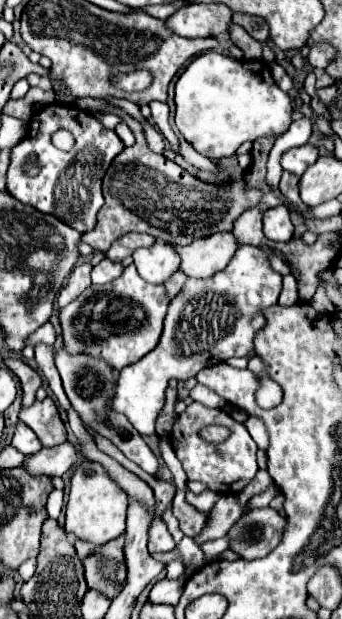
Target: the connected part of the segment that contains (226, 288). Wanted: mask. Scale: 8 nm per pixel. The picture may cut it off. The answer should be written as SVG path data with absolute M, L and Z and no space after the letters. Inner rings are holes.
M248 244L240 246L236 250L236 254L232 256L232 260L228 262L228 266L224 270L216 272L214 276L210 276L206 280L188 278L182 292L170 302L170 308L168 308L168 314L164 320L164 332L162 332L162 338L160 338L160 344L156 346L156 350L152 350L152 354L146 354L140 362L126 366L120 372L112 408L116 412L124 414L142 436L156 434L154 422L156 422L158 412L164 406L164 390L168 388L168 380L170 378L188 380L206 366L224 362L226 358L232 358L232 356L240 358L240 356L248 356L250 352L254 352L252 338L264 326L264 316L260 314L260 310L262 310L262 306L266 308L266 306L276 304L280 290L282 290L282 276L272 270L268 254L262 248L248 246Z

